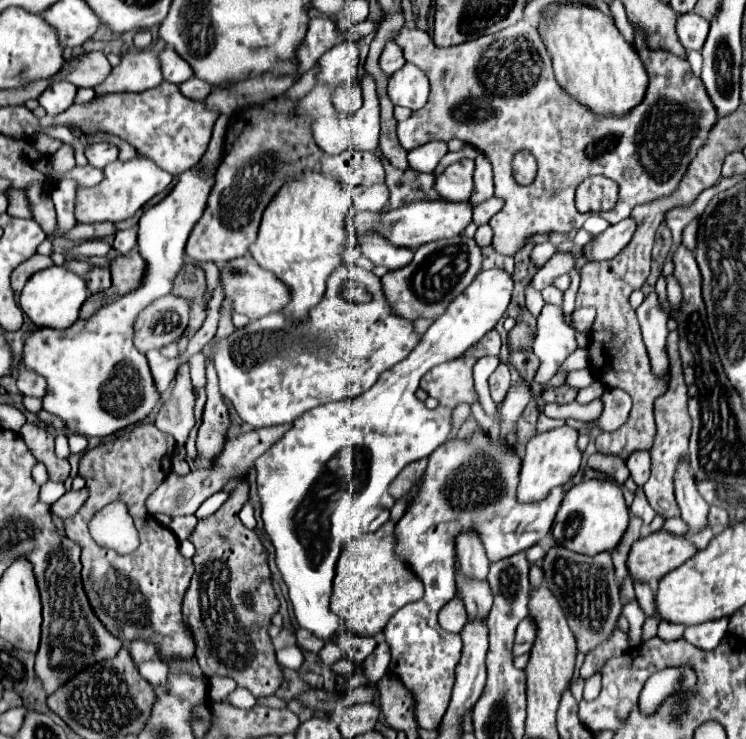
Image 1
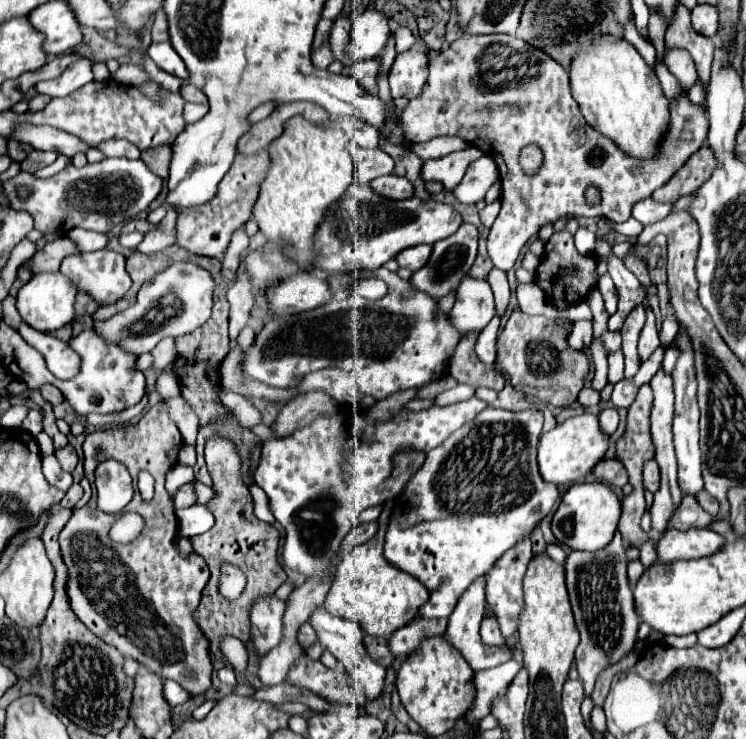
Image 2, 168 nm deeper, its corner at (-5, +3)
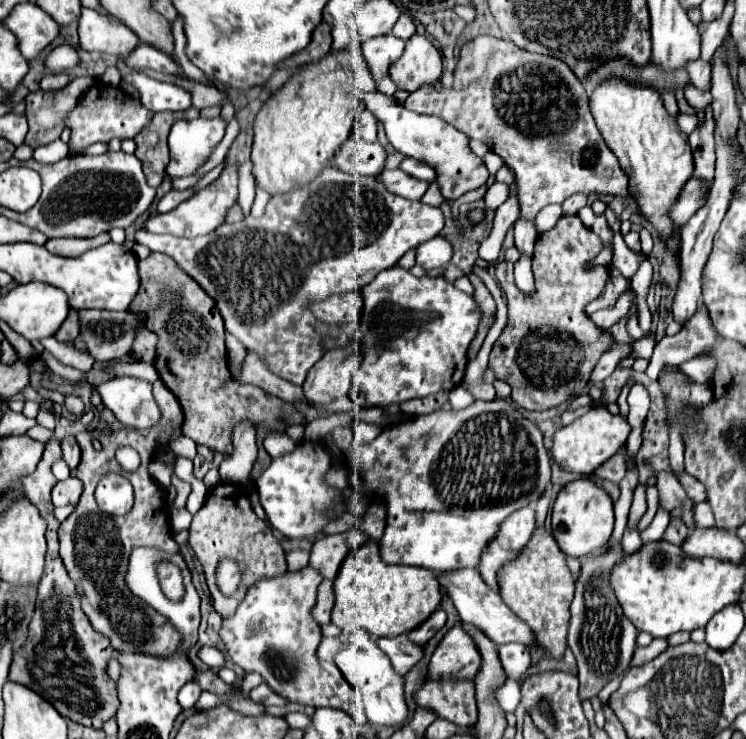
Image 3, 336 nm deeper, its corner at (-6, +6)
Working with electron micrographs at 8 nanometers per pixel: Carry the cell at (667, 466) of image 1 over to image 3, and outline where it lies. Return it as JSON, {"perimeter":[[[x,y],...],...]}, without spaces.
{"perimeter":[[[708,502],[694,504],[692,510],[694,510],[694,524],[696,526],[702,526],[702,528],[714,526],[714,516],[712,516],[712,510],[710,510],[710,504]]]}

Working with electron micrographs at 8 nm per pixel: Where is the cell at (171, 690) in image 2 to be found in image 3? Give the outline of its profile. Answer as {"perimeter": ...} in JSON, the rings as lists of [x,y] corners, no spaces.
{"perimeter":[[[188,682],[188,684],[184,684],[184,686],[180,688],[180,692],[178,692],[178,702],[180,702],[180,706],[182,706],[184,710],[188,710],[188,708],[196,706],[200,694],[202,694],[200,686],[198,686],[196,682]]]}

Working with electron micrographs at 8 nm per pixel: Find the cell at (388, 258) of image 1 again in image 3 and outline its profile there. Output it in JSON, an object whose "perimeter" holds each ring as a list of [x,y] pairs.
{"perimeter":[[[442,236],[432,238],[430,242],[422,242],[422,246],[418,246],[416,250],[416,264],[420,264],[426,272],[432,268],[448,266],[450,258],[452,258],[452,244]]]}

